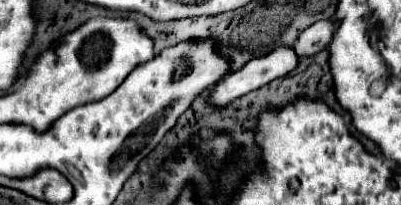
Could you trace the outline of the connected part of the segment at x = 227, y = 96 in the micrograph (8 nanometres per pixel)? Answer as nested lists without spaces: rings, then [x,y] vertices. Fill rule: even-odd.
[[[281,46],[261,58],[253,58],[247,62],[241,70],[231,72],[221,84],[217,86],[211,100],[217,106],[225,106],[247,92],[253,92],[265,84],[269,84],[275,78],[287,76],[291,70],[295,70],[299,64],[299,56],[293,46]]]

